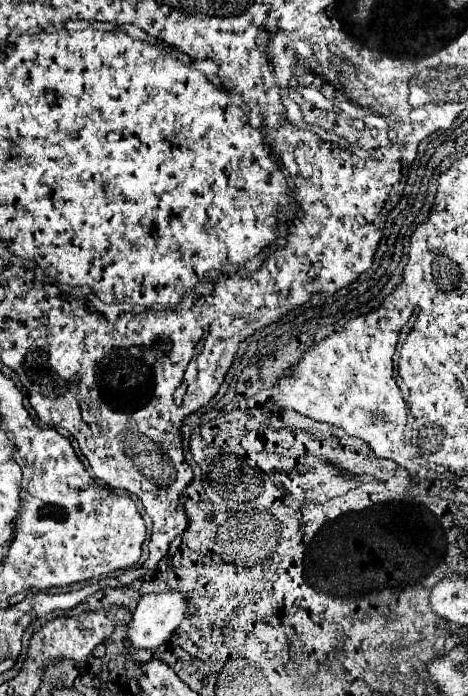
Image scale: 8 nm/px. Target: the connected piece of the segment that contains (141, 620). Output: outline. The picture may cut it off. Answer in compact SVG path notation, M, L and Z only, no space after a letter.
M177 591L145 595L127 625L129 645L133 649L153 649L163 645L183 619L185 601L187 599Z

